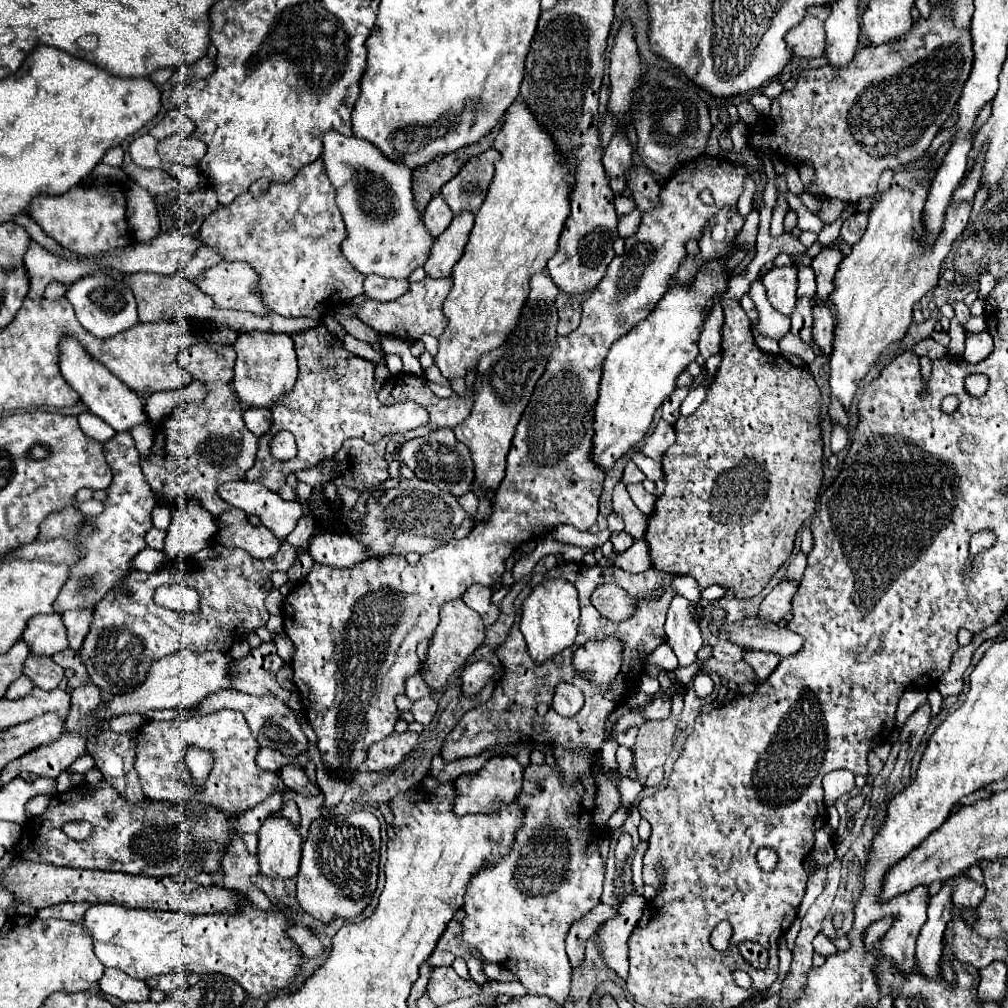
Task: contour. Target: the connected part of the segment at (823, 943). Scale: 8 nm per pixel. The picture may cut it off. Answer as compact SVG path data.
M819 933L813 939L813 949L815 949L815 953L835 953L837 951L835 945L831 945L831 941L823 933Z

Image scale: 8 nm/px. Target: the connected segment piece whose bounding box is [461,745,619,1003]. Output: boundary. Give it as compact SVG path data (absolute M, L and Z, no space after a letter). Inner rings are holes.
M557 745L557 747L553 747L553 757L555 757L555 767L553 765L529 765L529 767L525 767L523 791L517 797L517 805L521 809L523 823L515 831L515 841L511 845L511 851L507 855L503 855L497 865L487 865L477 875L471 877L467 893L465 893L465 903L463 903L463 911L467 915L461 921L461 925L463 925L463 941L471 949L481 951L487 961L505 965L509 971L513 971L519 977L519 981L525 985L529 995L545 995L545 997L555 999L557 1003L563 1003L565 997L569 995L569 987L571 987L571 965L569 965L569 959L567 959L567 953L565 953L565 937L567 937L567 931L569 931L571 923L581 919L585 913L589 913L599 903L603 875L605 875L605 861L603 861L603 855L599 851L599 841L607 833L609 817L619 809L619 789L617 789L619 777L617 777L617 773L601 771L601 765L599 765L595 753L587 753L583 749L569 751L569 749L561 747L561 745Z

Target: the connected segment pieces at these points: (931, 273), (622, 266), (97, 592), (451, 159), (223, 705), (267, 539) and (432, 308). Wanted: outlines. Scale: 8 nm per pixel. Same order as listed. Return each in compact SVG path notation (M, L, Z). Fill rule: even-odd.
M983 157L977 159L973 171L955 189L947 209L947 221L937 243L929 251L921 249L921 209L929 189L929 181L923 179L931 165L933 161L919 171L907 169L895 173L891 189L881 195L869 213L865 235L853 245L835 275L835 291L829 299L835 305L835 337L833 351L829 355L829 397L839 399L845 411L849 411L853 403L859 381L875 367L887 345L905 337L913 321L913 305L937 285L943 259L951 251L953 243L961 239L969 223L973 197L979 189Z
M701 155L689 163L683 163L669 181L663 183L661 187L661 193L659 193L659 203L655 205L655 209L651 211L645 211L643 213L643 219L641 219L641 225L639 225L639 231L631 237L625 239L625 253L621 257L615 257L609 267L607 267L607 273L605 277L601 279L601 283L597 285L597 291L583 303L583 317L581 317L581 325L577 327L577 331L565 335L565 337L557 337L555 345L553 345L553 353L549 357L549 363L547 363L547 369L543 373L543 377L537 381L537 387L533 391L533 397L529 399L529 405L517 425L517 433L513 437L513 445L511 445L511 451L507 455L507 471L505 471L505 479L501 481L497 493L495 493L495 501L493 501L493 513L491 517L487 519L487 523L477 523L473 527L473 531L463 537L463 539L449 539L445 545L437 547L435 551L429 551L427 555L421 555L419 561L423 561L423 565L409 565L405 561L405 557L399 557L399 555L387 555L387 557L381 557L381 559L367 559L367 561L361 561L349 569L335 569L335 567L325 567L325 565L313 565L313 569L309 571L309 575L305 577L305 583L301 583L293 593L287 595L287 599L283 601L283 623L285 623L285 633L289 635L289 639L293 641L295 645L295 653L293 653L293 671L295 671L295 687L297 691L301 693L301 703L305 707L305 713L307 713L307 719L311 721L315 733L317 733L317 747L319 751L323 753L323 761L325 765L335 771L335 773L341 773L343 777L349 777L349 773L353 773L355 769L359 769L359 765L365 761L365 755L367 755L367 749L375 743L375 741L381 741L385 739L389 733L393 733L393 727L395 723L399 721L399 709L395 705L395 697L397 695L405 695L405 681L411 677L411 675L417 675L421 671L421 661L417 657L417 645L419 641L427 639L431 641L437 625L439 625L439 609L445 601L451 601L451 599L457 599L463 595L463 591L467 591L467 587L479 583L479 585L493 585L495 581L501 579L501 575L505 573L505 561L507 557L521 545L525 543L527 539L537 539L541 537L541 533L545 531L551 531L555 529L557 525L573 525L575 529L579 531L587 531L595 519L597 519L597 501L599 501L599 495L601 495L601 483L605 479L605 473L601 471L601 467L597 467L593 461L591 461L591 425L593 425L593 407L595 407L595 399L597 399L597 391L599 391L599 379L601 379L601 363L603 359L607 357L611 345L627 335L637 323L641 323L651 311L653 307L657 305L657 301L665 295L667 287L669 287L669 277L677 271L677 267L681 265L681 261L687 257L687 241L695 239L699 241L701 235L703 235L703 227L707 225L707 219L711 219L711 215L717 215L723 207L731 207L735 209L737 207L737 199L739 195L743 193L745 189L745 179L749 177L749 169L747 167L741 167L741 165L735 165L735 163L729 163L725 159L719 159L719 157L711 157L711 155ZM703 189L709 189L713 193L713 199L715 203L713 205L703 205L701 199L699 199L699 193ZM419 587L423 587L423 607L419 609L417 605L417 595L419 595Z
M129 431L115 433L115 437L105 443L105 459L113 471L113 481L109 485L105 509L101 515L89 517L95 523L95 531L87 539L83 539L85 559L71 569L67 583L63 585L59 597L53 603L55 613L63 613L67 609L91 609L113 587L117 587L123 575L131 571L131 559L147 547L143 537L153 527L151 511L157 505L157 501L141 473L139 451Z
M499 119L499 123L493 127L491 133L487 133L481 143L475 145L467 145L461 147L457 153L453 151L451 155L437 155L431 163L421 165L413 171L413 193L415 193L415 201L417 201L417 209L419 213L425 211L427 203L437 197L439 189L453 179L453 175L457 175L461 171L461 167L471 159L477 157L479 153L487 151L489 147L493 147L495 135L501 129L503 119Z
M225 689L225 691L219 691L219 693L207 697L197 707L197 715L207 715L207 713L213 713L213 711L219 711L219 709L239 709L245 715L245 719L251 727L251 733L253 733L253 737L257 739L257 743L261 747L275 749L275 751L291 757L293 761L301 753L305 753L307 747L309 747L309 739L305 737L305 733L303 733L303 729L297 721L297 715L275 697L253 697L253 695L239 693L235 689Z
M229 509L219 517L219 521L223 523L223 529L217 535L217 543L223 543L227 547L241 547L259 561L267 561L279 551L283 543L267 527L253 527L241 509Z
M425 277L419 283L411 283L409 291L405 295L401 295L399 299L395 299L395 301L381 303L381 301L367 299L365 295L357 295L355 299L351 299L351 305L355 307L357 317L365 325L375 329L377 333L393 335L393 337L411 341L411 339L417 339L423 333L439 337L445 331L447 319L441 311L441 305L447 299L449 291L451 291L451 279L429 279L429 277Z

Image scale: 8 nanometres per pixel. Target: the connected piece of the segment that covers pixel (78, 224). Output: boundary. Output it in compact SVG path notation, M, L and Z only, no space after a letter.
M75 185L71 191L57 197L37 197L27 213L41 225L41 229L69 251L85 257L101 257L131 243L125 221L125 195L117 185Z

